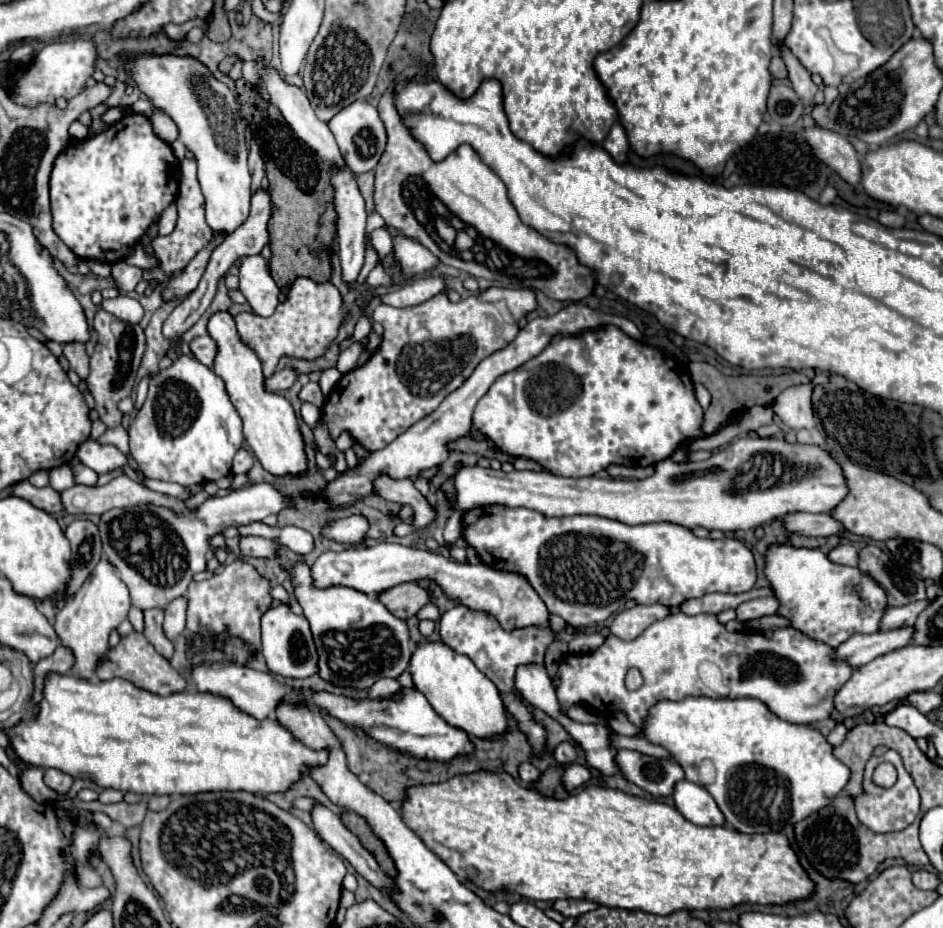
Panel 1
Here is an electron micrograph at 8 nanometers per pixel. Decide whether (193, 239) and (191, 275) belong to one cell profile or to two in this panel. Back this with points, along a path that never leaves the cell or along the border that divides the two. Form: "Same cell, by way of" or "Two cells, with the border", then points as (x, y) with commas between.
Two cells, with the border (173, 275), (182, 272), (188, 266), (188, 263), (196, 256), (196, 253), (210, 242), (211, 236), (214, 236), (215, 232)

